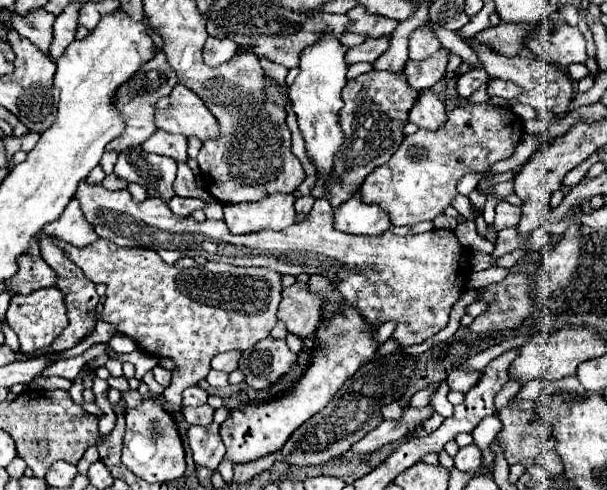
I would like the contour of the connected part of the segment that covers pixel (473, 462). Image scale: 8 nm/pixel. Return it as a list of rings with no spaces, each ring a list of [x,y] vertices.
[[[471,443],[467,447],[461,447],[453,461],[455,461],[455,467],[461,471],[475,471],[481,465],[483,455],[481,455],[481,449],[475,443]]]

